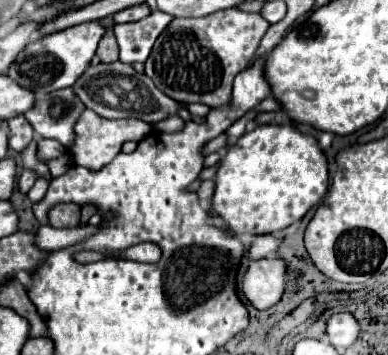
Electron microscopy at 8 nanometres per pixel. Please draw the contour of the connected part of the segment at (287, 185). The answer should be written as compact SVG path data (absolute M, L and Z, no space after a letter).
M259 124L253 132L245 132L237 144L233 142L221 160L215 176L213 210L217 210L235 234L273 234L301 220L327 194L327 188L327 156L311 134L299 132L293 124Z

